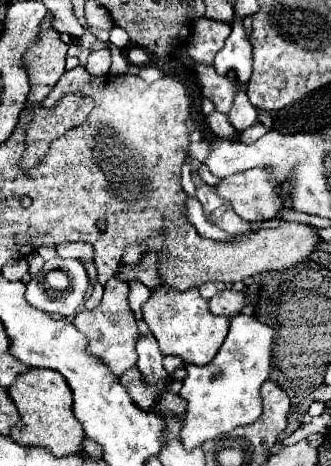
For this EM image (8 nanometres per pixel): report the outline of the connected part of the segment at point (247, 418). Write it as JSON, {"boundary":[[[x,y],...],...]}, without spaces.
{"boundary":[[[237,314],[229,322],[229,334],[217,356],[205,364],[187,364],[187,378],[179,396],[187,402],[181,418],[181,442],[185,450],[195,450],[203,442],[223,436],[237,426],[253,424],[261,416],[259,388],[271,372],[271,342],[273,330],[253,316]]]}

